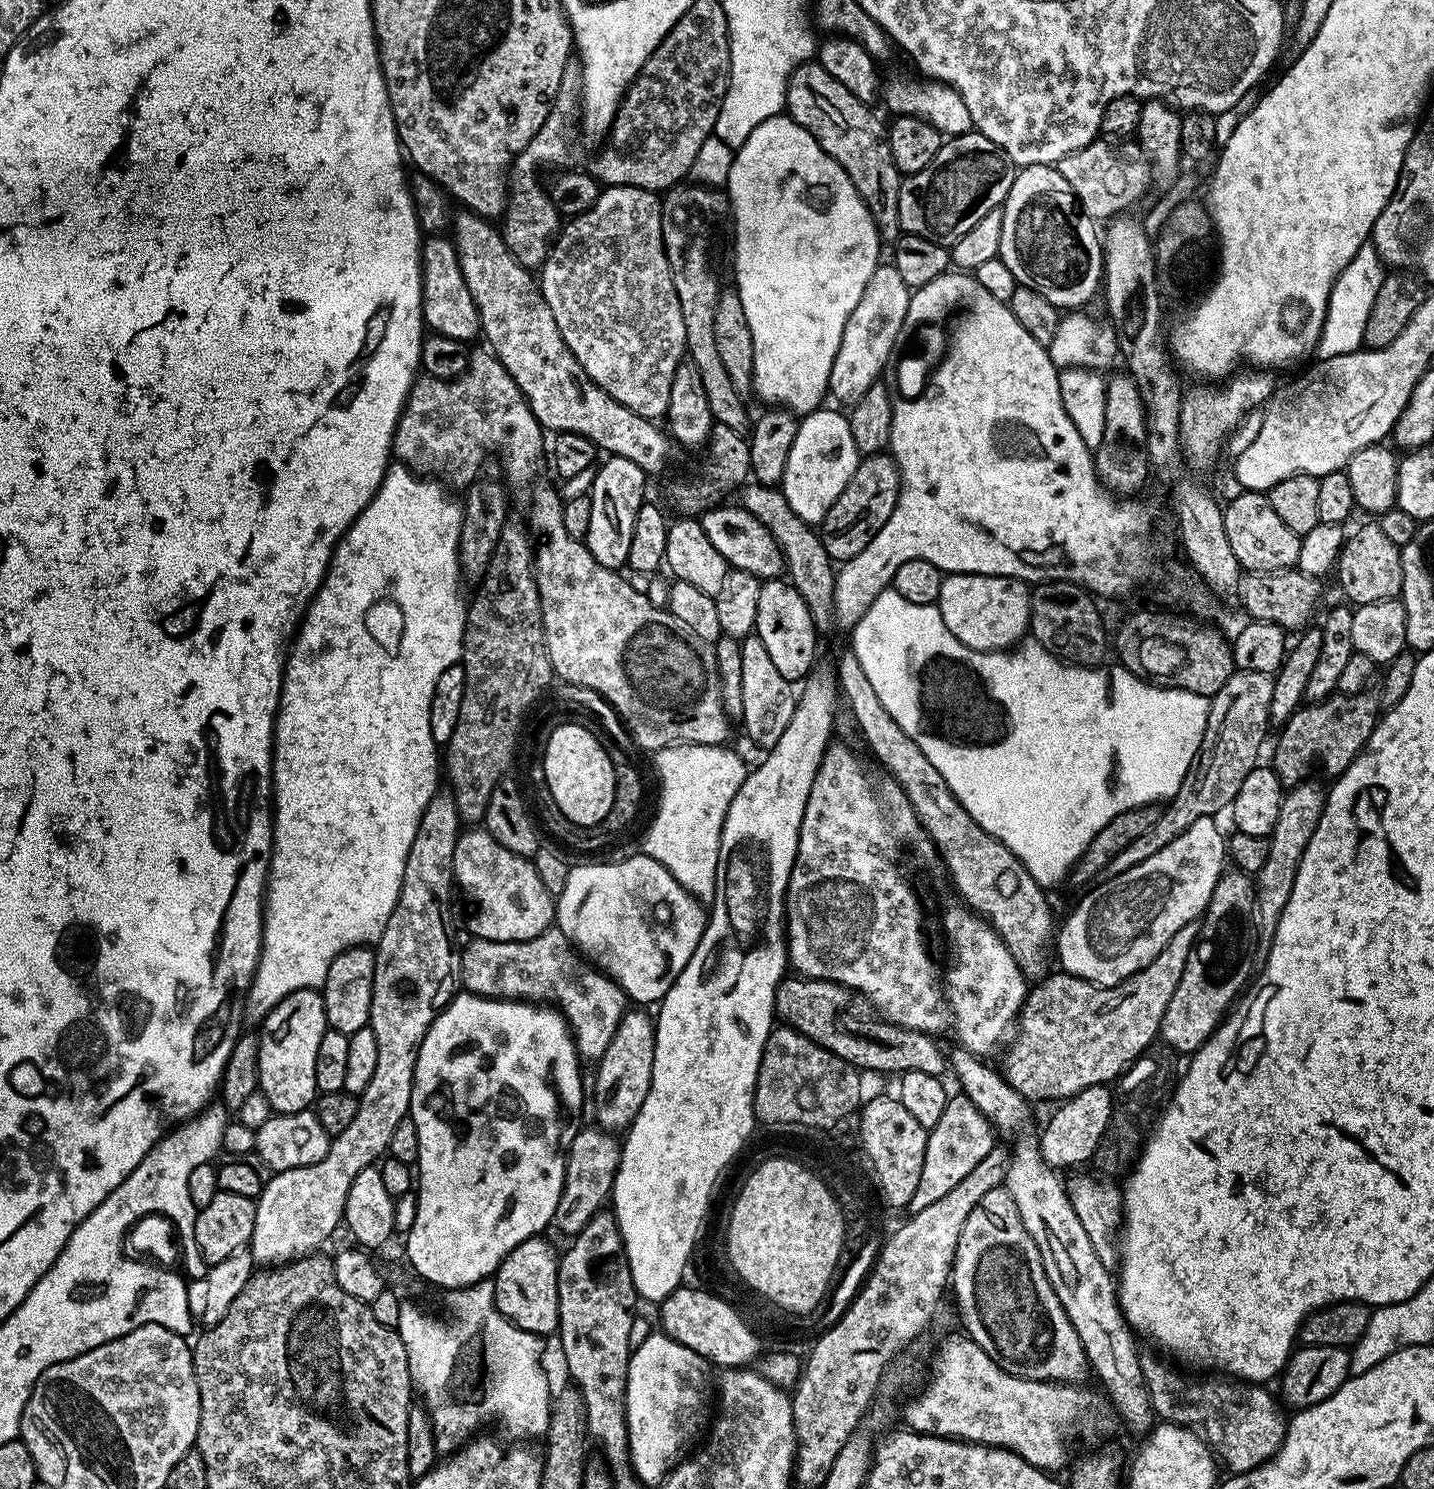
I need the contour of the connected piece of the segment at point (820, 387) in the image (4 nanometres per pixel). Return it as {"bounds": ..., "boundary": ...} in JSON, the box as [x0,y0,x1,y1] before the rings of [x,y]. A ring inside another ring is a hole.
{"bounds":[726,114,882,414],"boundary":[[[787,114],[772,116],[762,126],[754,126],[750,138],[735,149],[736,157],[732,165],[726,168],[726,195],[732,206],[732,223],[734,225],[734,250],[736,248],[736,293],[742,298],[742,310],[746,310],[746,322],[750,322],[750,338],[754,338],[754,378],[752,386],[755,395],[761,396],[768,406],[779,406],[793,414],[807,414],[821,407],[820,399],[829,395],[828,383],[830,370],[834,366],[834,358],[838,354],[838,346],[842,342],[842,334],[846,330],[846,322],[850,314],[854,314],[854,306],[858,306],[858,298],[862,298],[862,290],[866,290],[866,282],[870,282],[870,274],[874,274],[877,264],[881,263],[880,247],[882,241],[866,202],[858,194],[854,182],[822,150],[822,146],[798,122],[794,122]]]}

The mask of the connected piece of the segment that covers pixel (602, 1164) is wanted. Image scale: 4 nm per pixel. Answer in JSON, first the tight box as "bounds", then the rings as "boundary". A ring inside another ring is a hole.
{"bounds":[555,1126,621,1238],"boundary":[[[599,1126],[581,1127],[572,1138],[564,1165],[564,1185],[556,1207],[555,1227],[560,1227],[575,1238],[587,1226],[597,1212],[605,1207],[609,1199],[612,1183],[616,1177],[616,1168],[620,1165],[621,1141],[611,1132],[605,1132]]]}

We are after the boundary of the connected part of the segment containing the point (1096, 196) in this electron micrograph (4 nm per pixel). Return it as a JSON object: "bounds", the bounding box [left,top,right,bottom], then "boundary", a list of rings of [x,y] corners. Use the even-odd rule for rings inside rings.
{"bounds":[1056,150,1152,222],"boundary":[[[1090,150],[1080,158],[1068,155],[1056,165],[1066,182],[1070,183],[1071,190],[1080,203],[1081,211],[1087,213],[1093,221],[1106,222],[1121,215],[1145,194],[1147,185],[1152,182],[1152,169],[1144,168],[1144,164],[1140,164],[1140,160],[1136,160],[1138,164],[1134,164],[1136,166],[1134,170],[1118,170],[1116,162],[1124,164],[1124,160],[1128,160],[1124,152],[1114,152],[1114,164],[1112,164],[1112,152],[1104,154],[1102,150],[1098,150],[1098,152]]]}

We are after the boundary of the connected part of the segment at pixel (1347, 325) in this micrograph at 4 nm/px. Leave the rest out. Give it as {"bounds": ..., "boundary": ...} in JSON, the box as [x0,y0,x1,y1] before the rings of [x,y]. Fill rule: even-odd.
{"bounds":[1315,243,1386,360],"boundary":[[[1371,243],[1360,247],[1358,254],[1346,266],[1342,275],[1337,276],[1330,302],[1326,310],[1326,322],[1317,344],[1315,355],[1320,360],[1338,358],[1342,354],[1361,351],[1366,334],[1366,318],[1370,318],[1370,310],[1374,306],[1374,298],[1378,294],[1378,286],[1382,286],[1386,275],[1385,265]]]}

